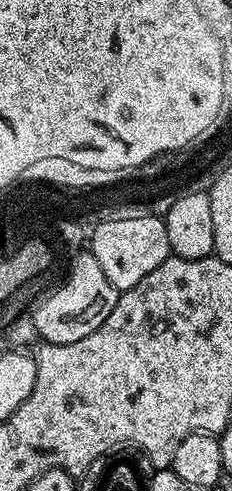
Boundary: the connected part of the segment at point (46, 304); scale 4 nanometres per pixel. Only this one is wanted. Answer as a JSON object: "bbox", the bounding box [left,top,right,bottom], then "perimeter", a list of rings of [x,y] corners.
{"bbox":[31,249,117,343],"perimeter":[[[84,249],[73,259],[76,260],[68,271],[68,280],[57,291],[49,290],[31,312],[32,323],[44,343],[69,343],[90,337],[90,333],[110,317],[110,309],[114,309],[116,304],[117,289],[106,281],[106,273],[102,273],[98,257],[94,257],[91,250]]]}

